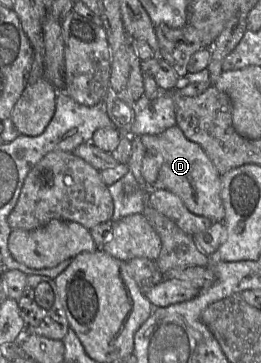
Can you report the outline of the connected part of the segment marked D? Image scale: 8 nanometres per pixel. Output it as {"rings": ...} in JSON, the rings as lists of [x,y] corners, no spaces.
{"rings":[[[177,125],[157,135],[141,135],[140,139],[146,152],[160,160],[158,178],[153,189],[168,190],[177,195],[192,213],[213,222],[223,222],[225,209],[221,199],[221,175],[202,147],[187,139]]]}

